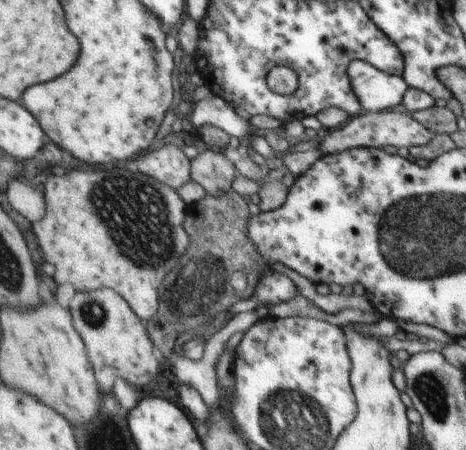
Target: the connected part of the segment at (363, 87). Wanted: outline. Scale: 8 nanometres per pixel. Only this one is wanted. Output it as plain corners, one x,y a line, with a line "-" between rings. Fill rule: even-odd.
360,59
351,62
347,76
363,112
401,109
404,94
410,87
403,82
402,76
385,74

